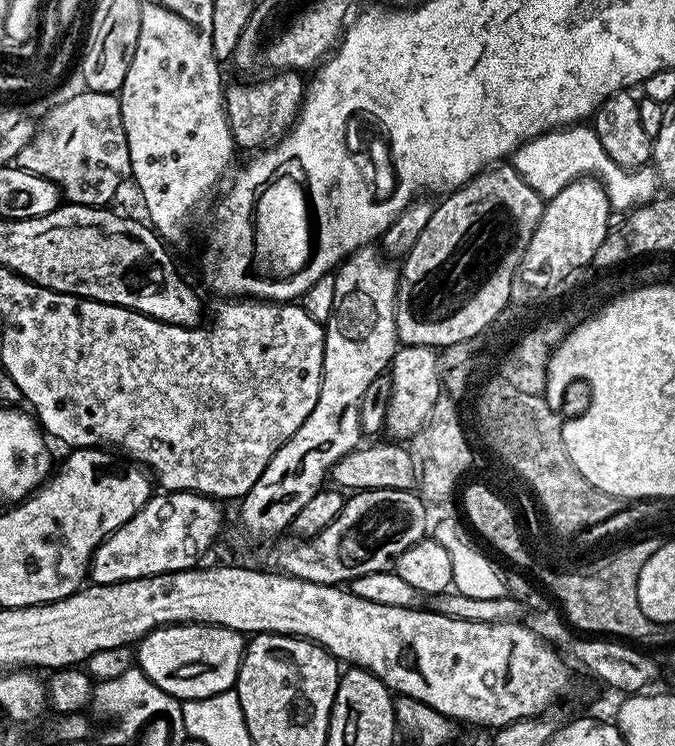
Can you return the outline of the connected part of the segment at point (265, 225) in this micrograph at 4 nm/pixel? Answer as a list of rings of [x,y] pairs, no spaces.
[[[283,173],[273,177],[257,195],[253,212],[255,246],[253,271],[263,279],[288,279],[302,271],[312,256],[314,230],[310,200],[305,185]]]

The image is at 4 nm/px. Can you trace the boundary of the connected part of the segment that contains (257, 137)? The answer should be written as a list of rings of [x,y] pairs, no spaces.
[[[288,70],[285,76],[272,76],[257,84],[227,85],[224,94],[224,109],[228,115],[228,125],[237,149],[264,150],[276,143],[296,119],[300,103],[304,101],[306,80],[299,71]]]

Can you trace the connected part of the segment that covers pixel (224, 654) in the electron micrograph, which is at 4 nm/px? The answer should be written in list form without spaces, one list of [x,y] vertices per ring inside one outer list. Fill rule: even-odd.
[[[166,624],[139,641],[134,660],[151,684],[183,702],[235,689],[245,647],[245,633],[217,624]]]

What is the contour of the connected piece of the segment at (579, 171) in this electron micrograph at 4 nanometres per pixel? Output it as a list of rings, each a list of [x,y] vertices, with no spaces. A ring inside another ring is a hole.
[[[583,123],[573,124],[566,128],[558,128],[555,132],[543,132],[541,136],[536,136],[533,140],[525,140],[510,157],[510,163],[513,168],[518,170],[518,174],[530,186],[530,190],[537,192],[545,201],[555,198],[558,193],[570,182],[577,178],[595,178],[604,186],[604,193],[608,195],[609,205],[616,210],[631,210],[641,204],[647,204],[649,200],[657,195],[658,181],[656,173],[651,167],[626,169],[618,166],[606,150],[602,150],[602,142],[598,142],[598,134],[595,127],[585,126]]]

